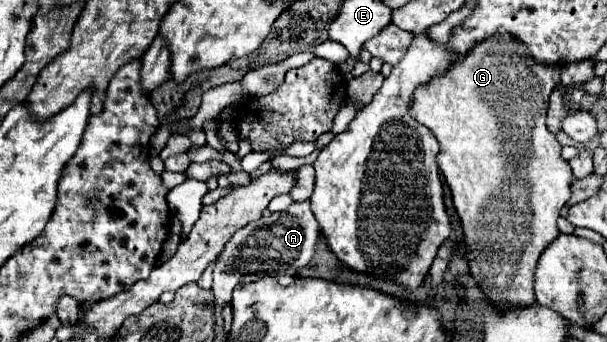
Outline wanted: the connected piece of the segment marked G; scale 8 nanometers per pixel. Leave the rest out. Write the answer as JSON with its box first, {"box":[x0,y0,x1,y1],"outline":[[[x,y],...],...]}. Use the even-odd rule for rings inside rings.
{"box":[409,36,573,308],"outline":[[[497,36],[477,44],[469,54],[459,56],[445,74],[417,88],[409,110],[441,144],[437,162],[451,188],[453,206],[463,226],[463,244],[471,274],[499,308],[529,306],[535,302],[533,272],[537,258],[559,236],[557,218],[571,196],[573,172],[567,160],[561,158],[561,144],[545,124],[549,94],[557,86],[559,74],[559,66],[537,64],[511,36]]]}

